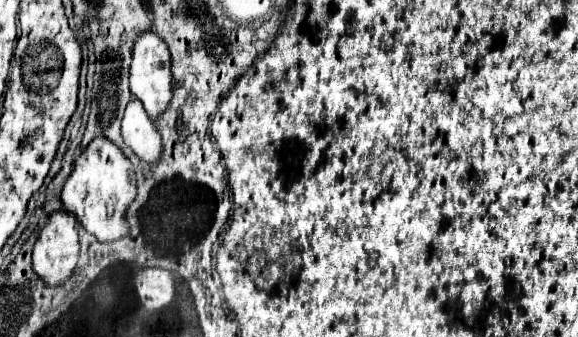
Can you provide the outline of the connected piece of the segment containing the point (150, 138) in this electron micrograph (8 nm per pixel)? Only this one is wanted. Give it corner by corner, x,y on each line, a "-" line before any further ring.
132,100
128,104
122,120
122,136
124,136
124,144
130,146
144,162
156,164
160,160
162,136
154,120
146,114
140,100

